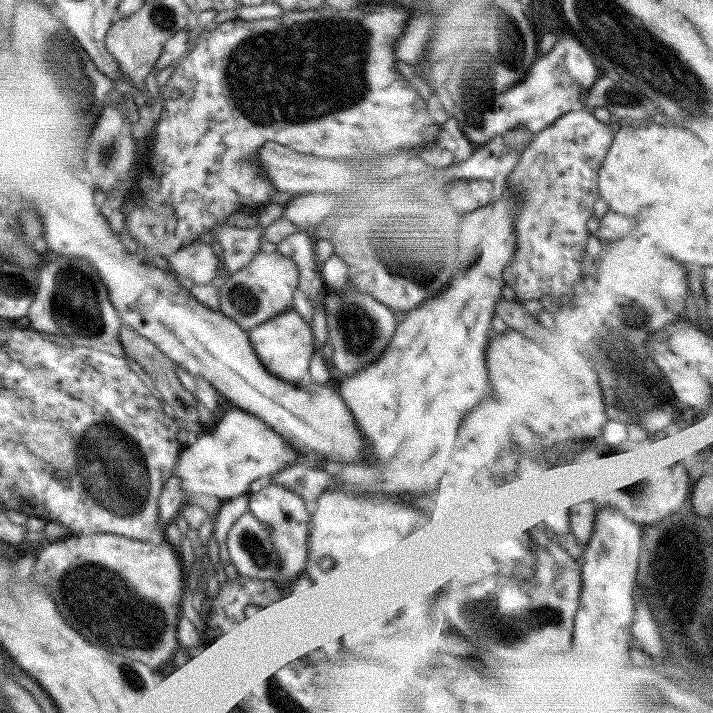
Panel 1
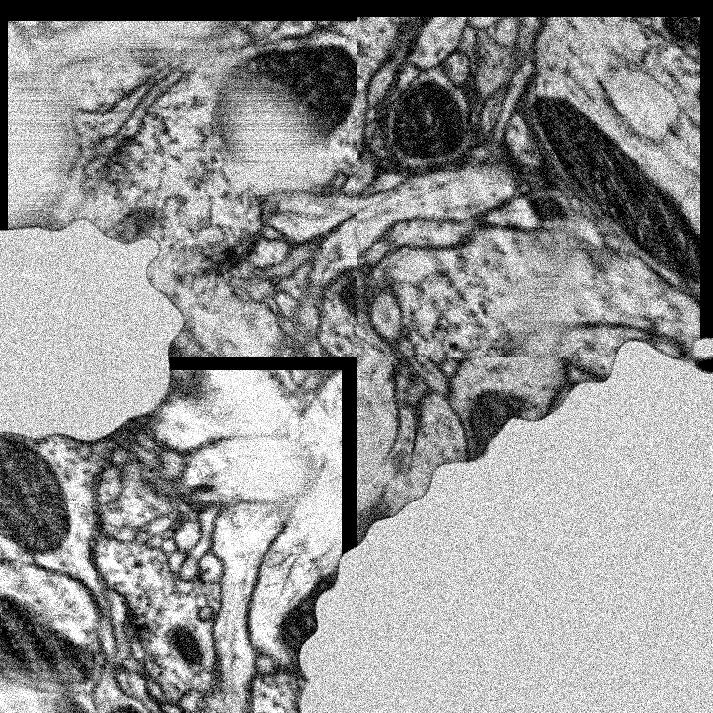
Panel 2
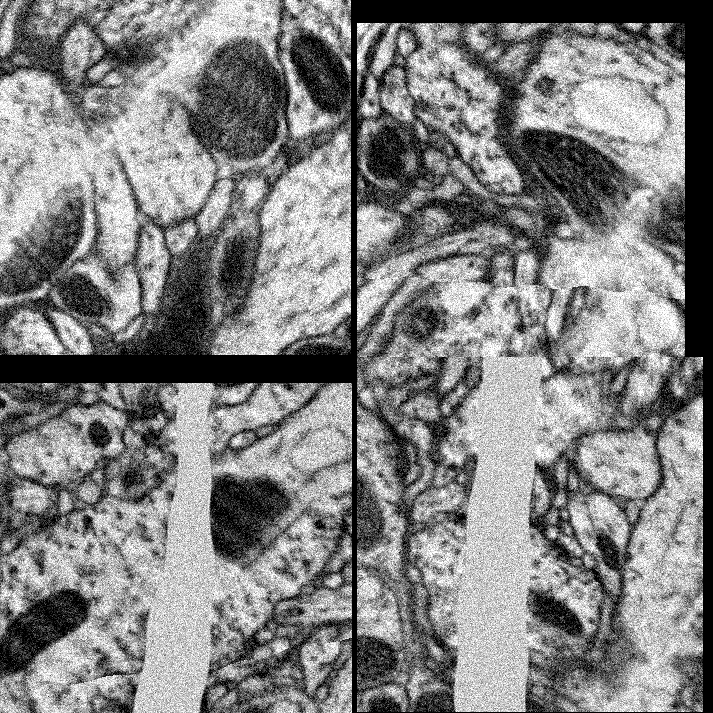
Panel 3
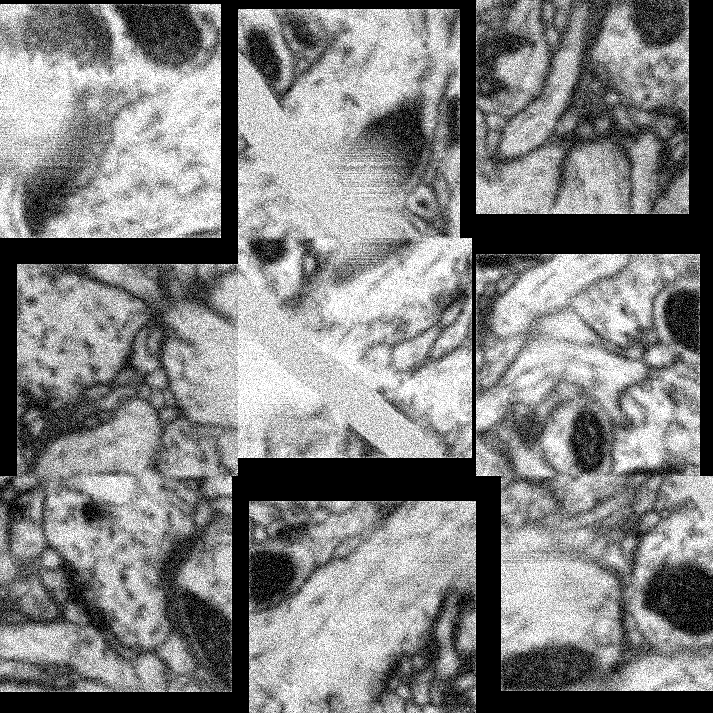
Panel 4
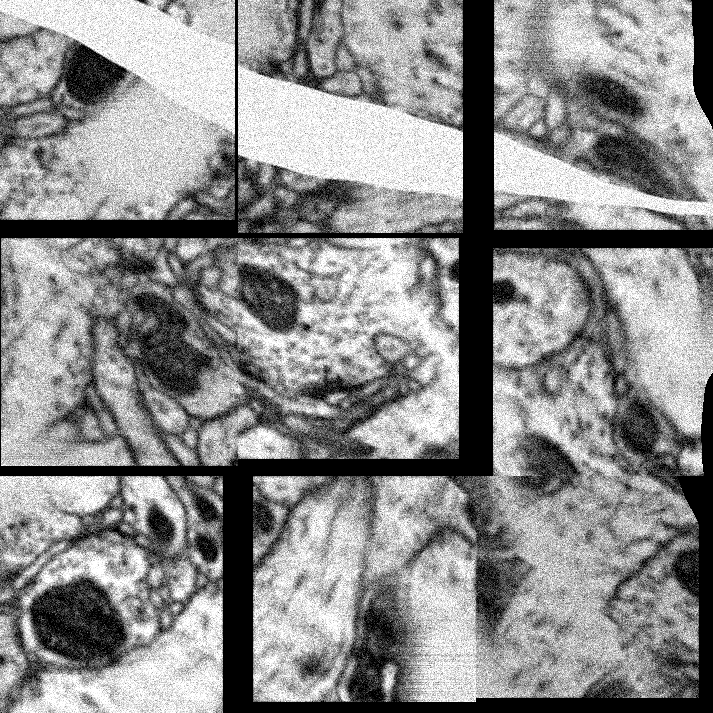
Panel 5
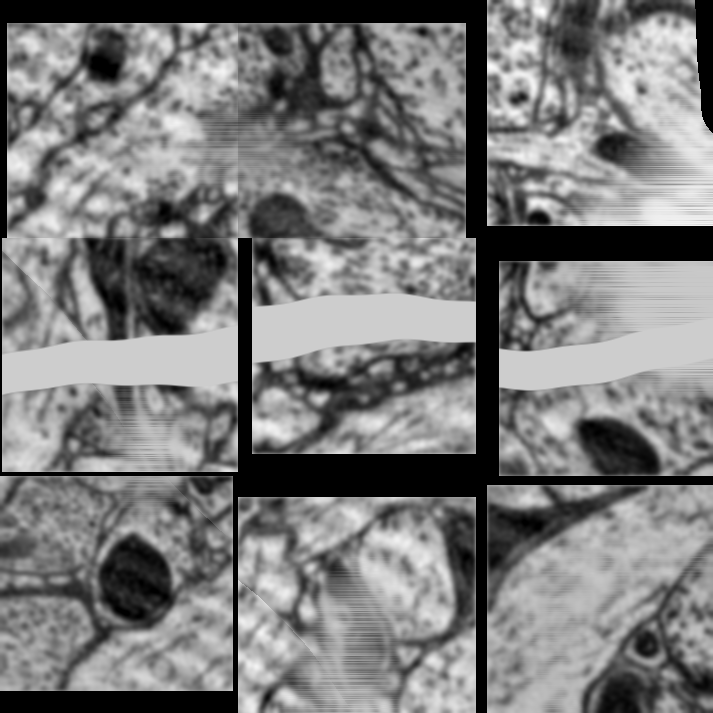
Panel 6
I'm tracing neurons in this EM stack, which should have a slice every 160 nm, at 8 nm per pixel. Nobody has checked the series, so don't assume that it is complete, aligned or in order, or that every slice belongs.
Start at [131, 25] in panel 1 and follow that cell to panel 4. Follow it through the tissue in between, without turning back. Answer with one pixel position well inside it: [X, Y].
[615, 308]

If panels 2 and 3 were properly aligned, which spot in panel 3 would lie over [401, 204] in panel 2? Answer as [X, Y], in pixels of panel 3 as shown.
[396, 243]

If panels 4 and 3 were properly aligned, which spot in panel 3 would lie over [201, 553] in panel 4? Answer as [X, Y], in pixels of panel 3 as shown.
[559, 102]

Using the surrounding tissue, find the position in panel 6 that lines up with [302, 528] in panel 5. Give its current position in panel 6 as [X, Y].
[258, 508]

